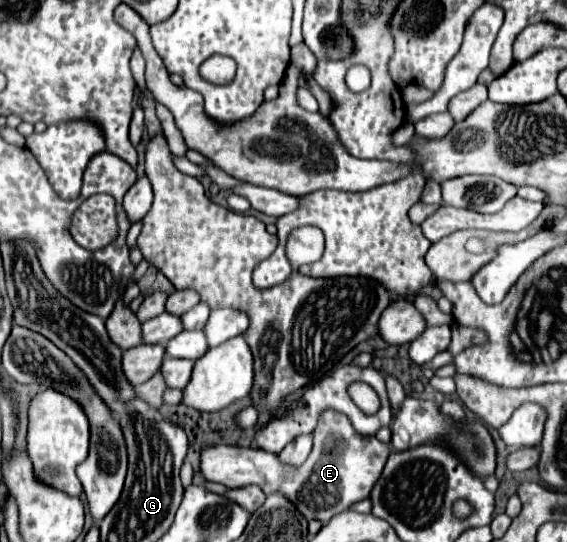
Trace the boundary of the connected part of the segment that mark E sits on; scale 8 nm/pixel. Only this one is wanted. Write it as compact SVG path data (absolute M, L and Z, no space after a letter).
M325 409L313 431L313 449L303 467L293 469L279 465L279 457L263 449L213 445L201 449L199 469L207 481L223 483L229 489L255 483L265 491L265 495L271 491L283 491L309 521L319 519L321 523L327 523L333 515L369 497L371 487L379 479L389 453L389 445L381 443L377 437L357 435L345 414Z

